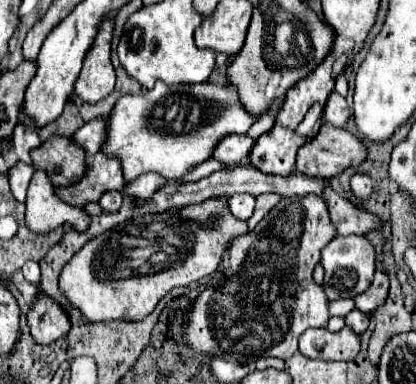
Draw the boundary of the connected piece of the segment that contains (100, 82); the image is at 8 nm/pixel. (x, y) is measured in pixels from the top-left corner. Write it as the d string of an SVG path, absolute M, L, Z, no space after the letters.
M113 17L103 19L93 45L83 59L83 69L75 81L75 93L87 103L97 103L107 97L115 87L115 71L111 65L109 49L113 37Z

